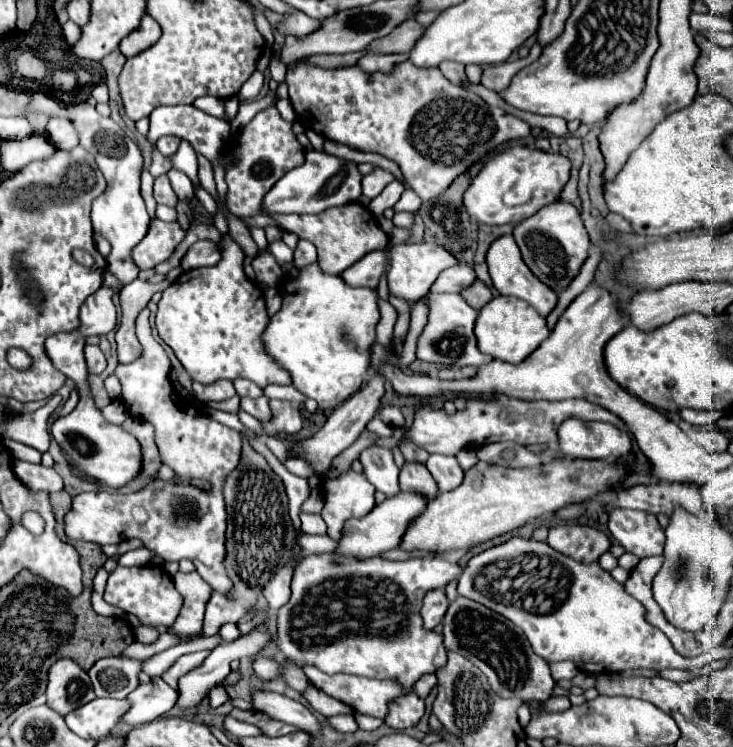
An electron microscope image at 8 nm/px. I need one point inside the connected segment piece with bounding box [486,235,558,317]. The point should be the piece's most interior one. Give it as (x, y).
(510, 276)

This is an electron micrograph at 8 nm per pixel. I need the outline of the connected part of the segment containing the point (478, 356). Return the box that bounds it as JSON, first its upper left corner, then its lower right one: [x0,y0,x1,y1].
[416,293,492,365]

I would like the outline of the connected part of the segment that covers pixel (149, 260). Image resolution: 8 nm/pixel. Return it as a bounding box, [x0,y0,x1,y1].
[132,221,184,269]

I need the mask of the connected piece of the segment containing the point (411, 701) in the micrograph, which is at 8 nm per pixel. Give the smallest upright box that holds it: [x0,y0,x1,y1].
[386,693,424,731]

